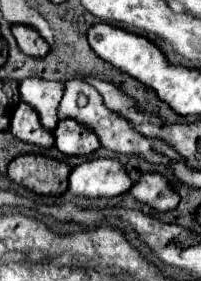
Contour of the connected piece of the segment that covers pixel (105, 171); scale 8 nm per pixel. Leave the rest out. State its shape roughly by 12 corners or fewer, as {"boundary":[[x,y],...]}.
{"boundary":[[93,158],[69,176],[69,192],[117,196],[133,186],[117,158]]}

